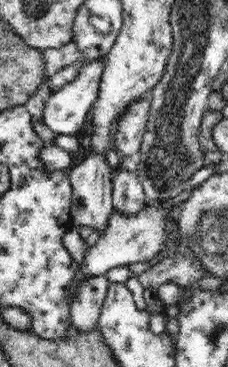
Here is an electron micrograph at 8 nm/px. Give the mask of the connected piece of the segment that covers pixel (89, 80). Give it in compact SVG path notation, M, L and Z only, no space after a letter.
M93 60L84 64L78 75L63 85L58 91L48 94L45 100L44 117L42 123L52 131L62 135L74 135L84 127L86 116L95 105L96 97L100 91L100 79L104 72L104 61Z

